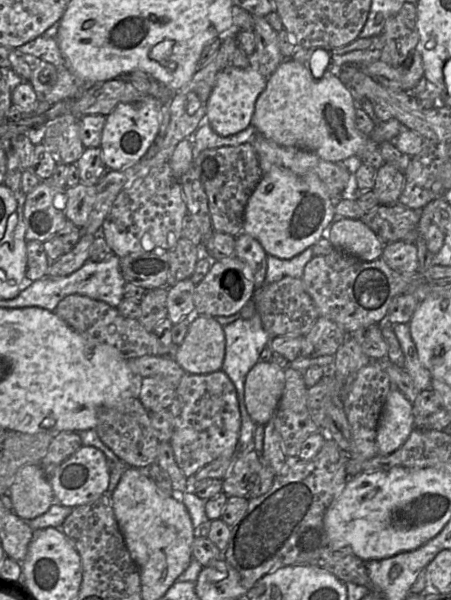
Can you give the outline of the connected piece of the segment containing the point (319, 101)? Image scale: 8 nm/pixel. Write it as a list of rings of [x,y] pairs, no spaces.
[[[285,59],[268,78],[266,88],[258,96],[251,124],[257,133],[278,145],[305,149],[329,162],[342,162],[351,157],[358,157],[357,153],[368,141],[380,144],[394,140],[403,128],[406,128],[398,119],[391,118],[387,122],[380,122],[370,134],[365,135],[355,124],[357,106],[349,89],[329,69],[326,69],[321,77],[314,77],[307,64]]]

